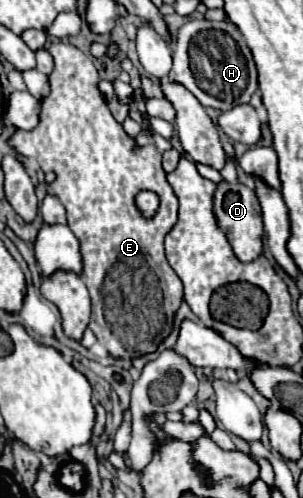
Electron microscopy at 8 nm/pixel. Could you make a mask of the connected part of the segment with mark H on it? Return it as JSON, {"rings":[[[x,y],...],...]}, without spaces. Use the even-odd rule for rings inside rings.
{"rings":[[[189,21],[179,29],[173,47],[173,69],[169,73],[171,81],[187,87],[203,107],[213,107],[219,111],[229,111],[237,105],[245,105],[257,91],[257,69],[249,47],[237,25],[231,21]],[[205,75],[205,89],[201,89],[199,79]]]}

